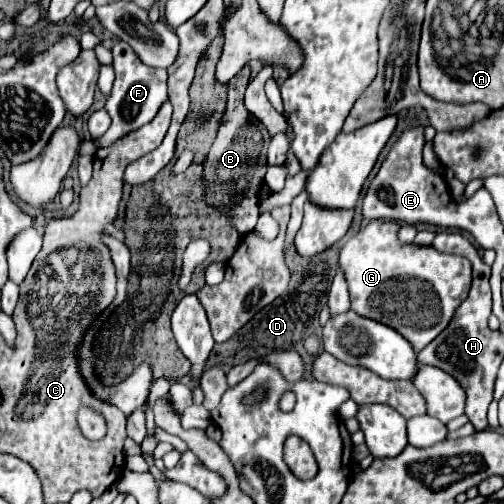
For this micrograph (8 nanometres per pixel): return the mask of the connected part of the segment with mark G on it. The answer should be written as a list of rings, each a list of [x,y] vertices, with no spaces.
[[[382,220],[366,224],[344,244],[340,266],[348,284],[352,310],[358,316],[394,328],[418,352],[448,326],[456,308],[466,300],[472,266],[464,256],[440,254],[430,246],[400,244],[396,238],[398,228],[398,224]]]

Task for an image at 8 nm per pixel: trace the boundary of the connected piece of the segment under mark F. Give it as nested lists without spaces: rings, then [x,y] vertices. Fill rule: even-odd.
[[[118,42],[112,48],[112,56],[114,56],[112,66],[114,66],[116,78],[114,78],[112,92],[110,92],[106,106],[104,106],[112,118],[112,124],[104,136],[94,140],[96,146],[108,146],[114,140],[118,140],[118,138],[134,132],[136,128],[148,124],[156,116],[162,102],[168,98],[168,94],[166,94],[166,70],[164,68],[146,66],[126,42]]]

